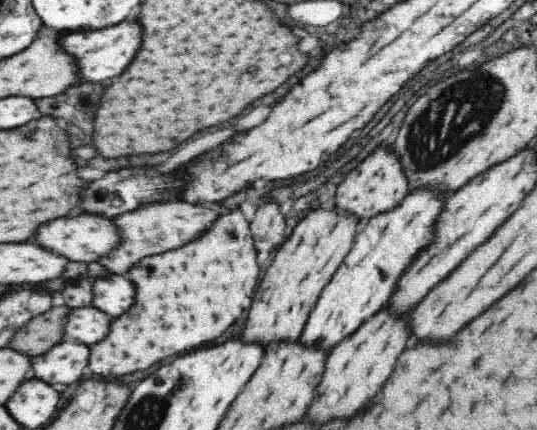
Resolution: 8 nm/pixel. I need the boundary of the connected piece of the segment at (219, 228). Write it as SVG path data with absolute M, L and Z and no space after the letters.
M233 209L223 213L197 241L137 261L129 269L137 287L135 305L111 323L111 333L99 345L91 347L91 371L103 377L143 371L155 361L221 337L239 321L253 304L261 273L250 224L241 209Z

